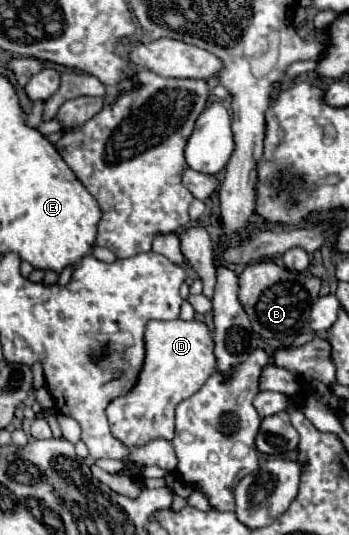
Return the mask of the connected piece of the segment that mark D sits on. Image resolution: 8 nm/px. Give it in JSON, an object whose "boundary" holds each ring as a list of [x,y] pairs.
{"boundary":[[[149,321],[145,331],[147,355],[139,383],[107,407],[107,419],[113,435],[125,445],[145,445],[151,439],[173,439],[175,407],[197,393],[201,385],[217,371],[213,353],[215,341],[203,321]]]}

